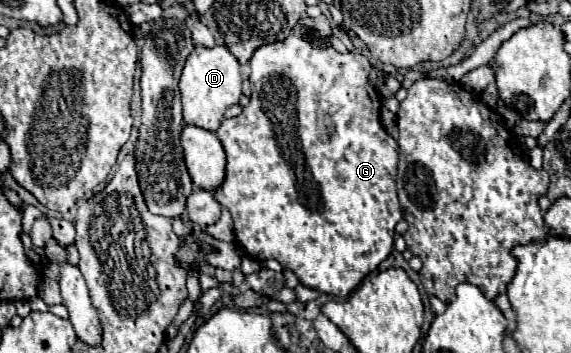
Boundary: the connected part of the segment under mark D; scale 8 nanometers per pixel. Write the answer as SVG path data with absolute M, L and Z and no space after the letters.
M195 47L189 55L179 81L183 99L183 123L195 125L207 131L217 131L227 107L239 103L241 97L241 71L239 61L225 47Z

